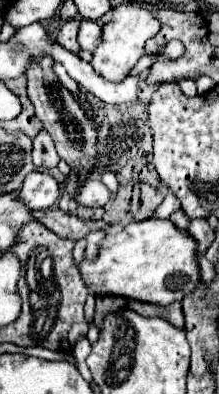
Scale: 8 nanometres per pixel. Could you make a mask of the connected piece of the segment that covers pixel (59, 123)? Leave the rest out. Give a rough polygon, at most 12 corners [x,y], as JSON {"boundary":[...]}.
{"boundary":[[53,57],[27,65],[27,95],[61,159],[95,165],[97,131],[57,81]]}

